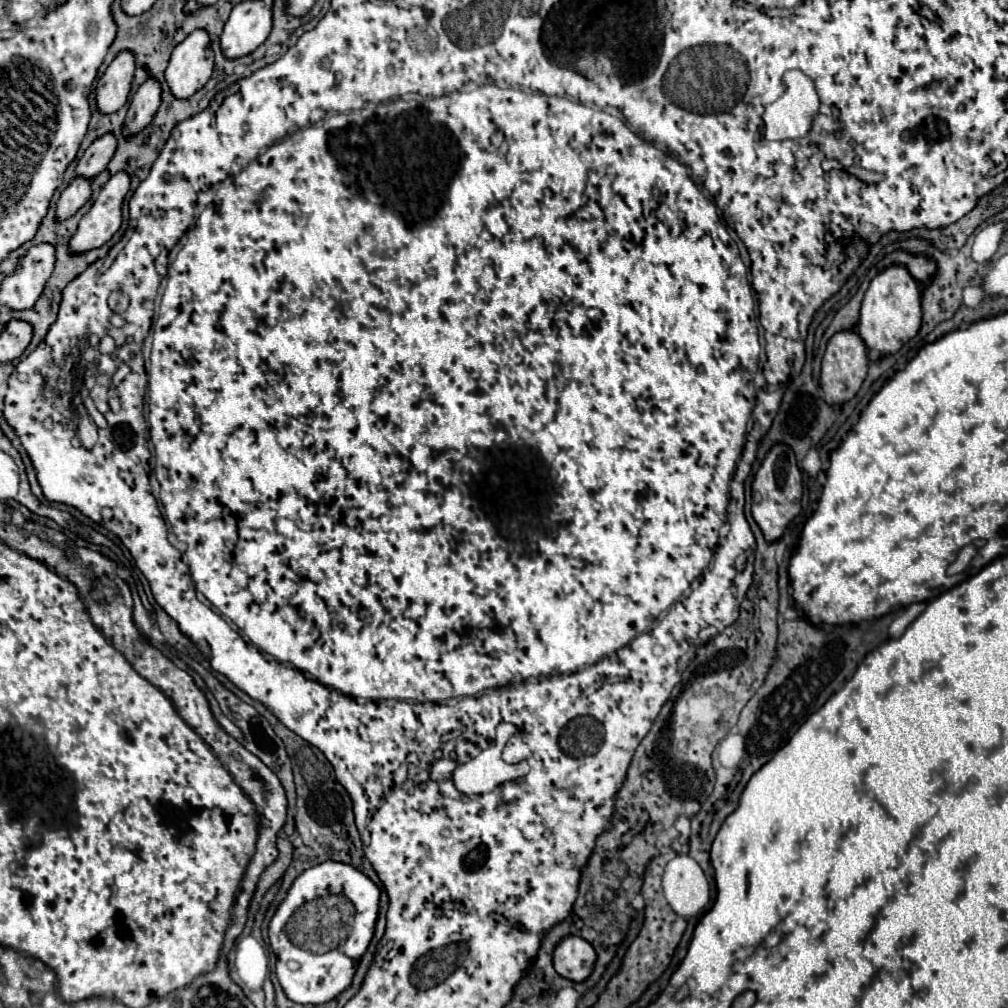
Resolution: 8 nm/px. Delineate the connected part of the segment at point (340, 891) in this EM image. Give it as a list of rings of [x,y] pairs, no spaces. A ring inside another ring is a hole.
[[[327,860],[325,864],[301,872],[269,922],[269,942],[277,956],[275,974],[285,996],[297,1004],[325,1004],[349,988],[357,962],[373,938],[377,910],[379,888],[363,872],[349,868],[349,864]],[[291,960],[299,964],[299,970],[287,970],[287,962]]]

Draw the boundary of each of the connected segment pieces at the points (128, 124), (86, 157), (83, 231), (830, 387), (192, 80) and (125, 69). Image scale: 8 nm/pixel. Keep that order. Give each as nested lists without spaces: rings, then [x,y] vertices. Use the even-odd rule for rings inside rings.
[[[147,80],[141,84],[141,88],[131,98],[125,122],[123,122],[123,136],[135,136],[141,132],[157,114],[157,108],[161,104],[161,86],[157,80]]]
[[[105,134],[101,138],[97,138],[83,154],[83,158],[77,162],[77,176],[85,178],[85,180],[93,180],[97,174],[101,174],[109,160],[113,158],[113,152],[117,148],[117,140],[113,134]]]
[[[119,172],[101,188],[91,210],[81,218],[77,232],[69,240],[71,254],[83,254],[101,248],[121,226],[121,206],[129,192],[129,176]]]
[[[841,330],[841,332],[833,334],[831,340],[827,342],[827,350],[825,350],[823,364],[821,364],[821,388],[825,392],[825,400],[829,404],[843,404],[843,402],[851,400],[859,392],[859,388],[867,376],[867,364],[869,364],[867,346],[857,332]]]
[[[201,30],[191,32],[181,44],[175,46],[165,70],[165,80],[175,98],[187,100],[207,84],[211,72],[213,50],[207,32]]]
[[[121,52],[105,70],[97,82],[95,102],[101,114],[117,112],[125,106],[131,90],[131,80],[135,72],[135,60],[131,52]]]

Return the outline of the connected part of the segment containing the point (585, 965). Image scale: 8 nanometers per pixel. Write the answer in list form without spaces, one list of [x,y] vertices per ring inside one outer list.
[[[565,936],[553,950],[553,968],[563,978],[583,982],[593,972],[595,958],[595,950],[587,940],[581,936]]]

